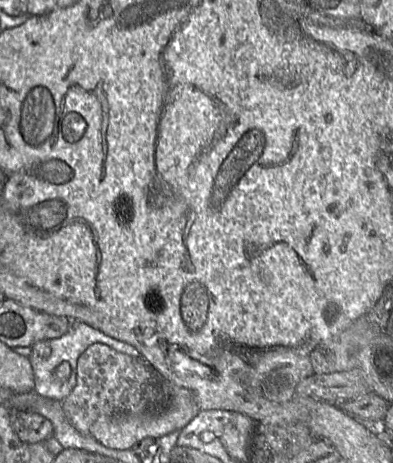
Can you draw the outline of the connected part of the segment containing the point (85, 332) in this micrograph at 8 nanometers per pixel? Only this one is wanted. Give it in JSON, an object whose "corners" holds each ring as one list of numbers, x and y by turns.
{"corners":[[74,322,66,334,50,339,51,352,47,356,43,356,39,352,31,354,30,361,34,372,33,391,54,400,61,401,66,398,76,385,75,371,79,356,94,343,106,344,117,352,140,358,140,352,133,345,108,336,83,322]]}

